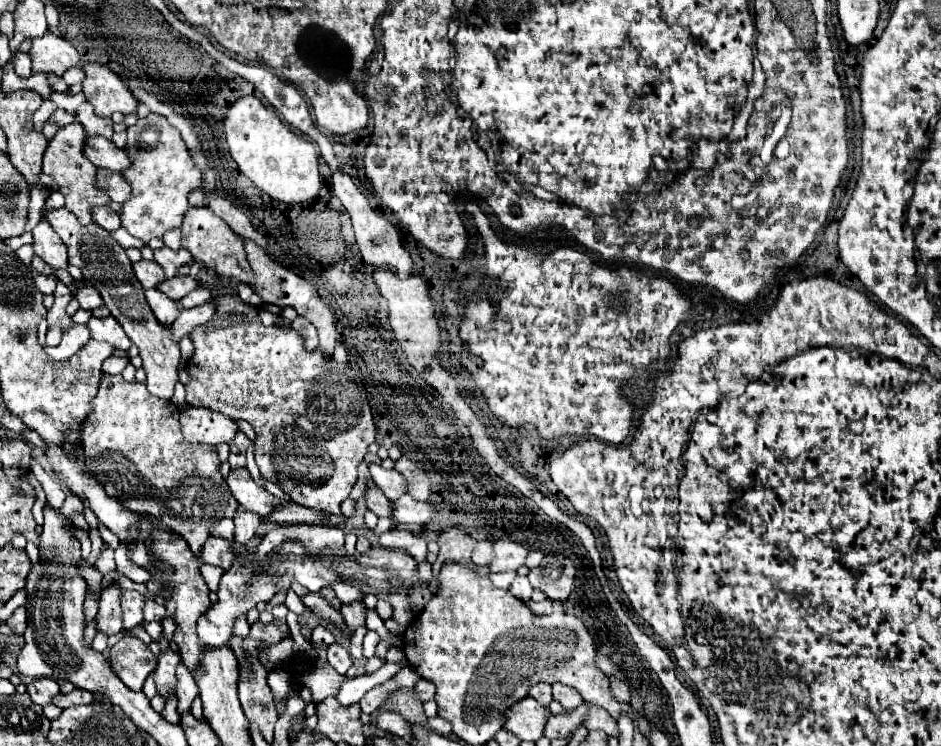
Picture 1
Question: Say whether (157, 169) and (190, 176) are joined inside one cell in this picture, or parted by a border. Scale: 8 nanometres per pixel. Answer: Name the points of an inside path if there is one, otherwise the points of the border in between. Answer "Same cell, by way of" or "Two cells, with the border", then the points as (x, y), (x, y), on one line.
Same cell, by way of (175, 166)

